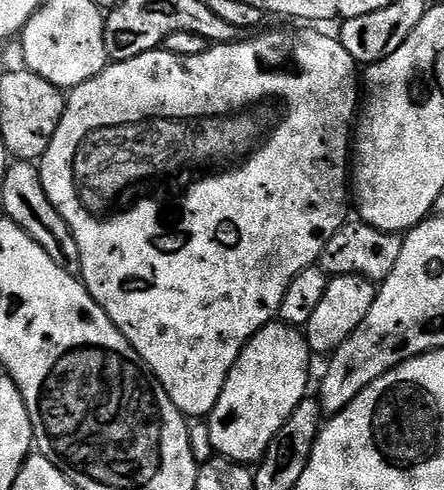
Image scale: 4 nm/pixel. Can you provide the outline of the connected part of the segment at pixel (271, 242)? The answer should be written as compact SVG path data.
M266 31L263 35L255 34L253 37L239 43L216 43L207 46L204 53L196 53L196 57L180 57L176 53L165 49L140 53L140 57L132 57L128 61L119 63L111 62L100 74L84 81L79 87L69 92L66 108L62 114L60 125L48 145L48 149L40 160L42 184L44 193L48 193L48 201L64 217L68 229L72 229L72 237L76 237L76 245L80 249L80 265L82 266L80 278L86 284L88 293L108 313L108 317L118 326L120 333L136 349L143 364L148 368L151 375L157 379L160 386L166 390L172 405L180 409L187 417L206 417L220 401L220 393L224 389L224 381L232 369L232 365L240 357L240 353L246 347L246 342L253 337L261 328L275 322L285 291L302 270L315 266L321 260L324 245L332 241L334 234L348 222L346 216L346 203L348 207L348 164L352 159L352 124L356 119L356 112L360 107L360 67L353 57L344 49L341 38L325 35L322 31Z

